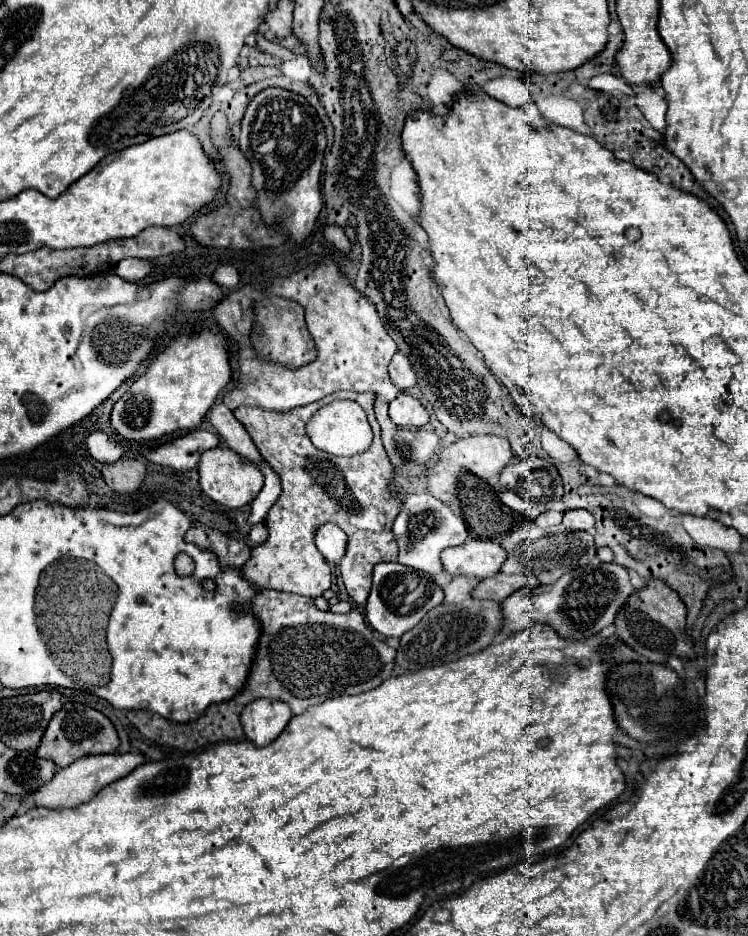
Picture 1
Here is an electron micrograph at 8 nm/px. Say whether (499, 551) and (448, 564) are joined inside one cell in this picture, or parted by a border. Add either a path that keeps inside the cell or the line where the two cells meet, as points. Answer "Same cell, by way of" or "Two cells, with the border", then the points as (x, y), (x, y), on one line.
Same cell, by way of (464, 555)

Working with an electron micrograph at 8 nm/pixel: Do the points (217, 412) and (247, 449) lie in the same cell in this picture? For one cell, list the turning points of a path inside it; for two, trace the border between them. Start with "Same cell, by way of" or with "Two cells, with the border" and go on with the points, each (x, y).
Same cell, by way of (229, 432)

